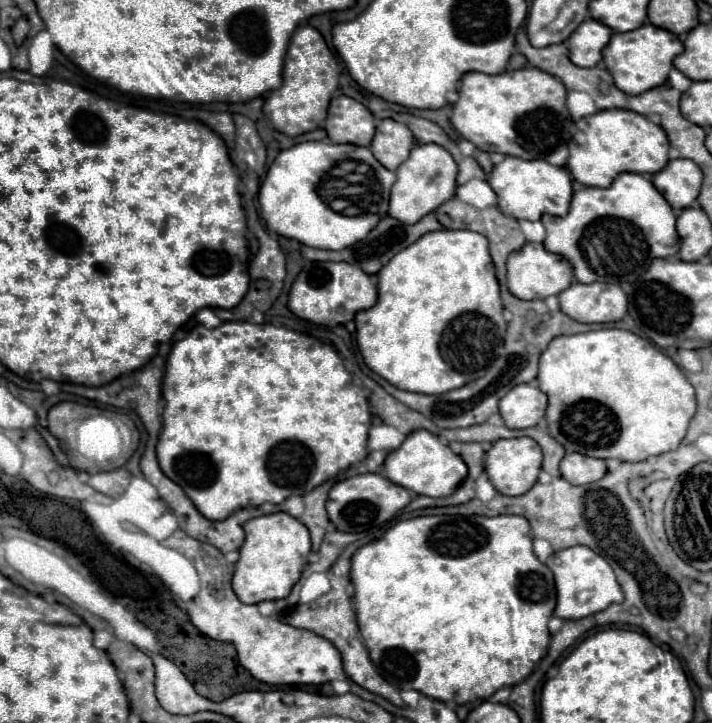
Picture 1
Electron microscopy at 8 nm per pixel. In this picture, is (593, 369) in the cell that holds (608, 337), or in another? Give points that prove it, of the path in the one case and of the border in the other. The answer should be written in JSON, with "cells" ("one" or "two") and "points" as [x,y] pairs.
{"cells":"one","points":[[598,352]]}

